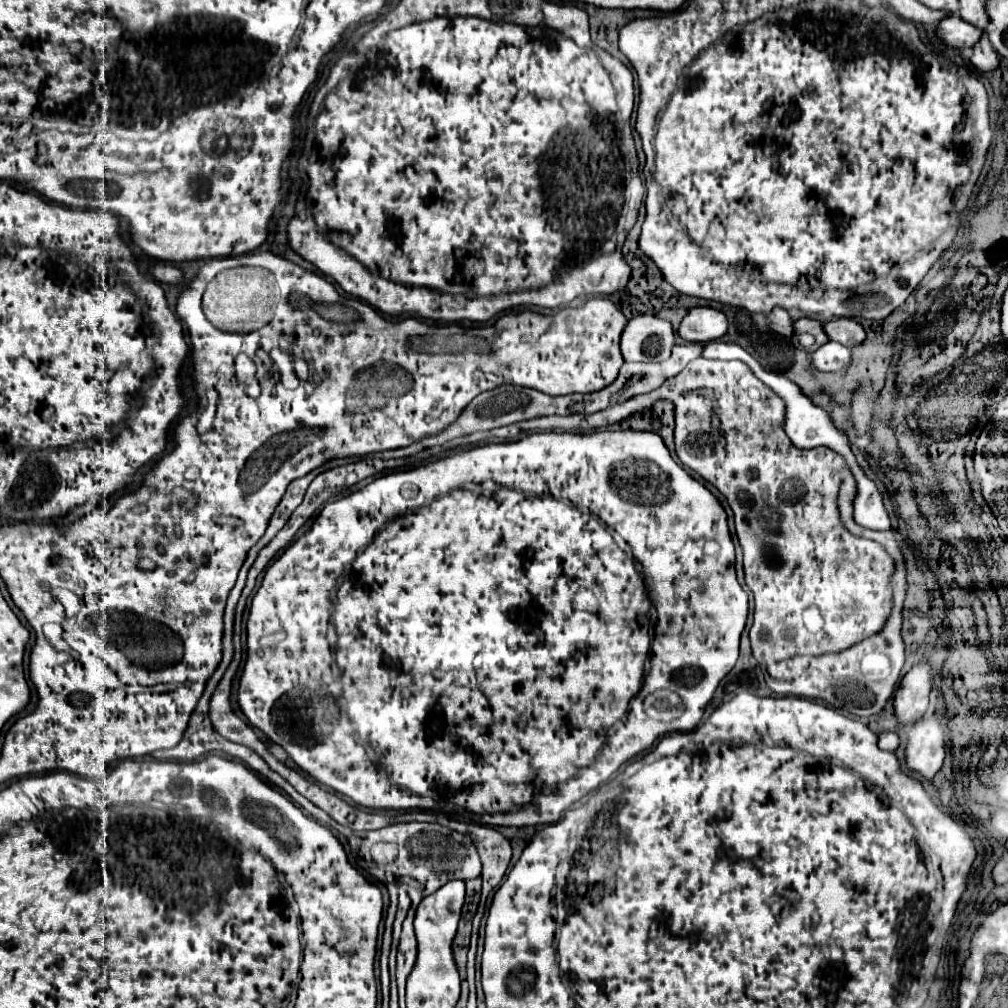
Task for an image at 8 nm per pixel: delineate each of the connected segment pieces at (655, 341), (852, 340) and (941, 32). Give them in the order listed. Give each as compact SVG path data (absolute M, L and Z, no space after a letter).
M656 316L628 320L622 334L622 356L626 362L664 362L674 346L672 324Z
M840 318L840 320L828 322L828 324L824 324L824 330L830 336L830 340L836 340L848 348L862 344L866 338L862 324L854 318Z
M958 16L944 18L938 24L936 32L944 44L956 46L956 48L970 48L984 34L984 32L980 32L978 26L972 26L970 22L962 22L962 18L958 18Z

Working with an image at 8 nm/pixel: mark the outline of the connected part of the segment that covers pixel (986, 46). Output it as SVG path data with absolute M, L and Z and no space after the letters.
M984 34L980 38L980 42L974 46L974 52L972 52L972 58L970 58L970 64L978 70L978 72L992 72L1000 66L1000 56L996 54L996 50L992 48L990 40L988 40L988 34Z

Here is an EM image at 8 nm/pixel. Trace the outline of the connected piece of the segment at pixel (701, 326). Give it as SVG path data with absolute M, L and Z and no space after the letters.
M692 308L680 324L678 334L688 342L712 342L726 334L728 320L716 308Z

